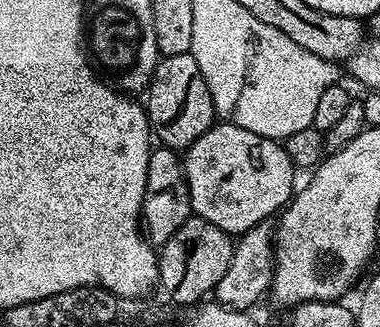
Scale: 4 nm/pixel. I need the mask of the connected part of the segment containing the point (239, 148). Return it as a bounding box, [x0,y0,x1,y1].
[182,121,294,237]

